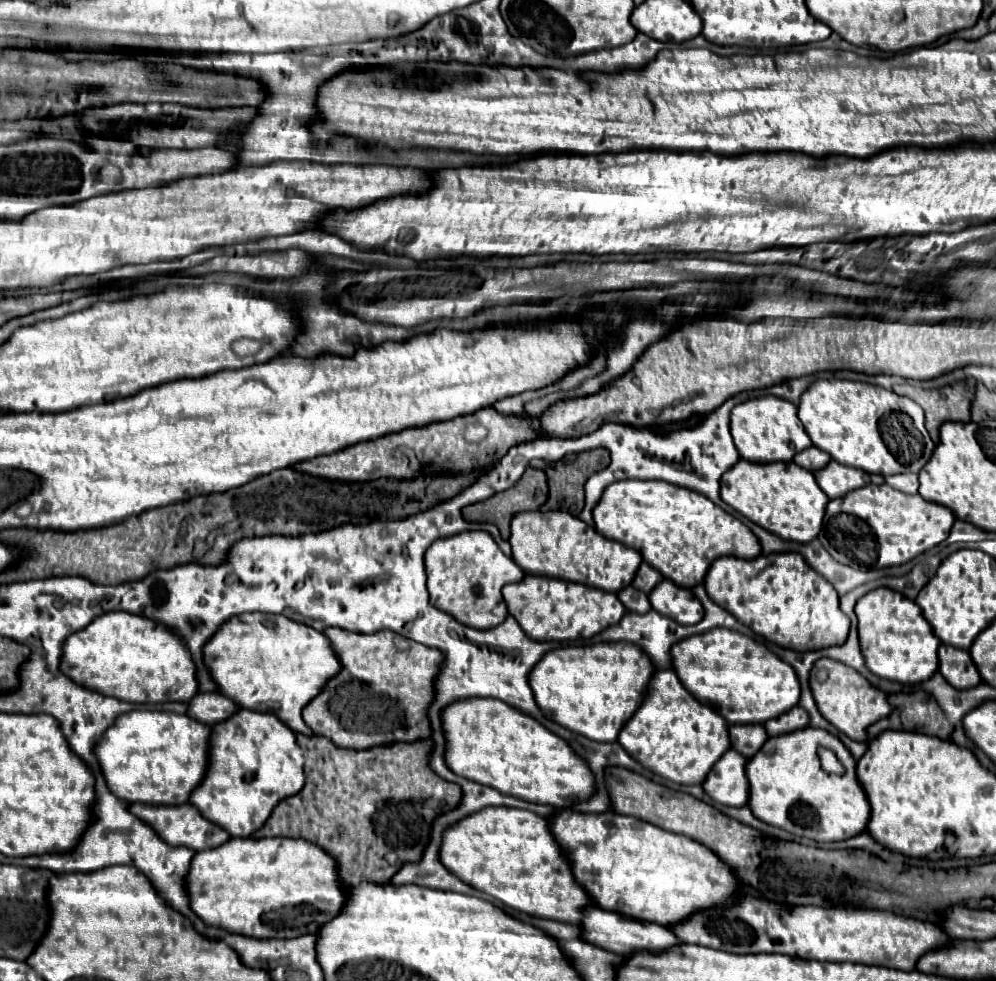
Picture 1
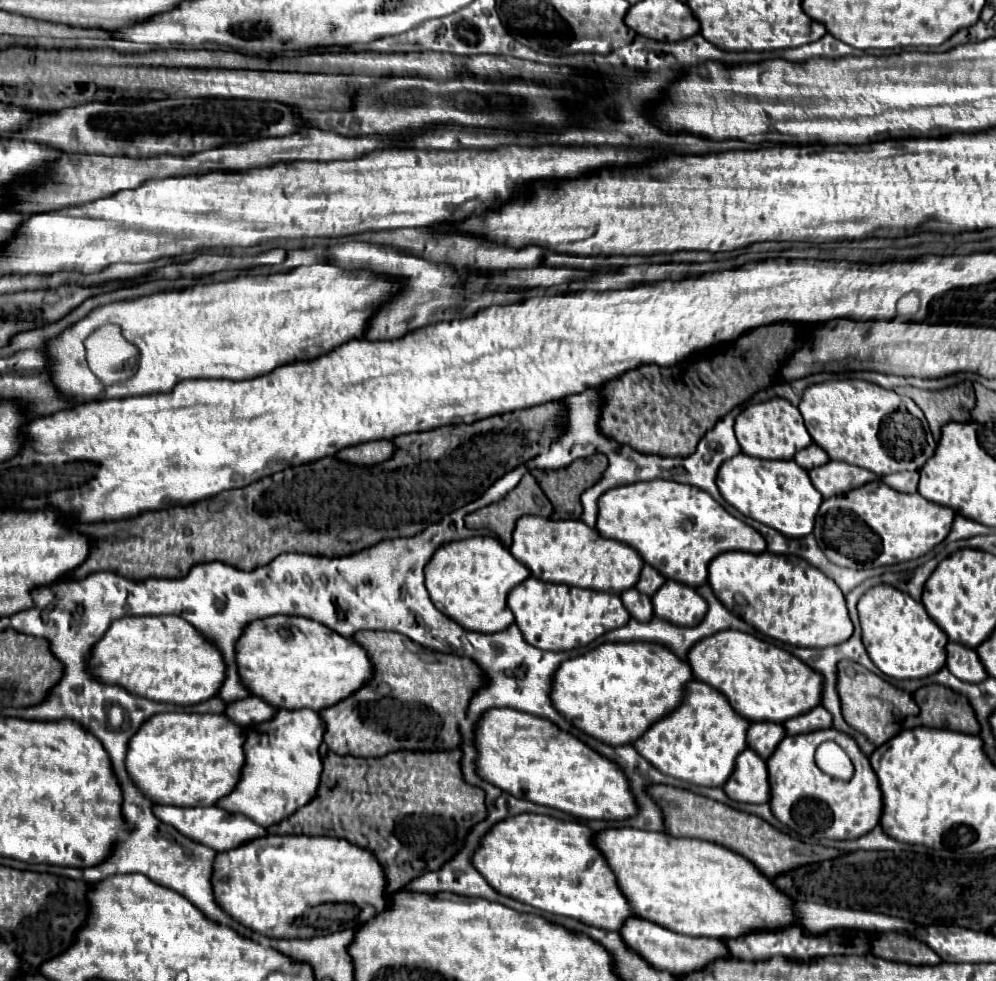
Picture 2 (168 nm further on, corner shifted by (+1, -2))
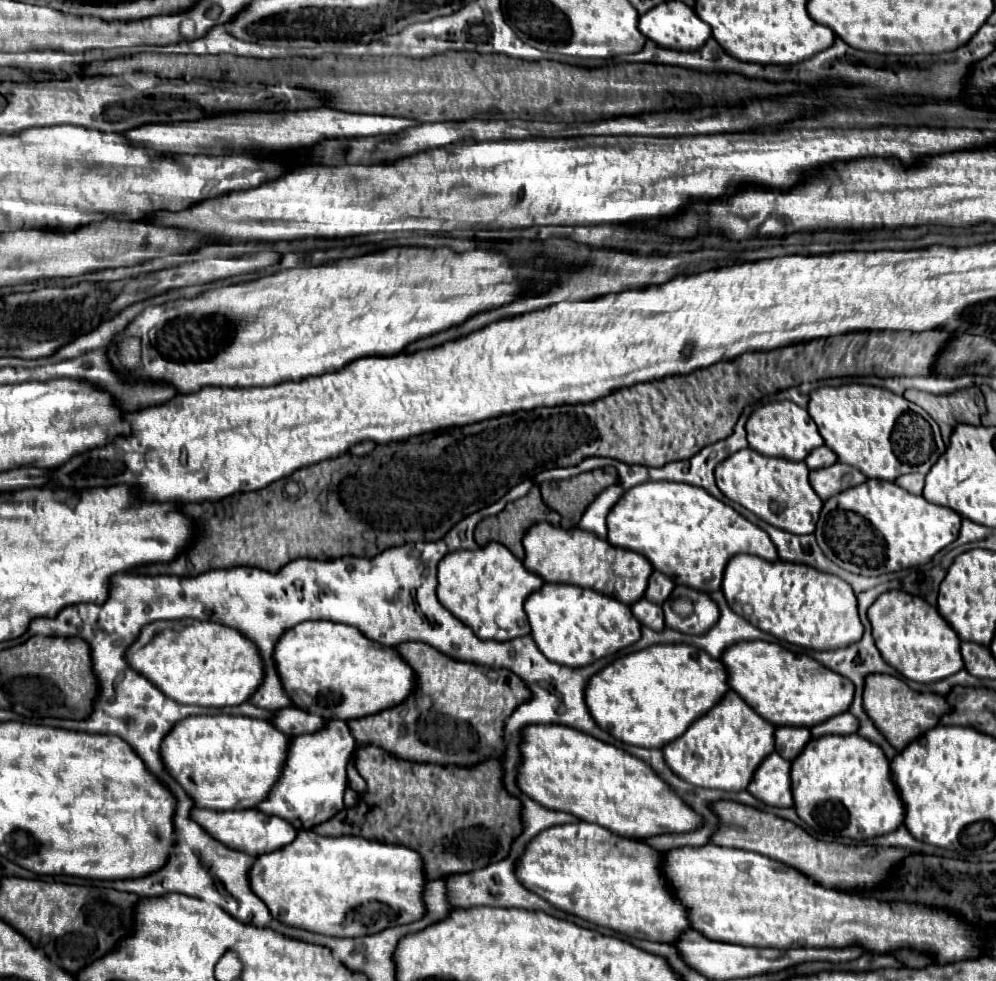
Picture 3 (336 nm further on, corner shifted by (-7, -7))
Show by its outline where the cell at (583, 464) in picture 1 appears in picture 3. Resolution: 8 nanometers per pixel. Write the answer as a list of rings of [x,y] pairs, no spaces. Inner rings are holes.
[[[612,466],[598,468],[592,472],[582,472],[570,480],[558,480],[558,482],[542,482],[542,498],[544,502],[556,510],[562,520],[562,528],[574,528],[586,506],[608,486],[616,484],[618,476]]]

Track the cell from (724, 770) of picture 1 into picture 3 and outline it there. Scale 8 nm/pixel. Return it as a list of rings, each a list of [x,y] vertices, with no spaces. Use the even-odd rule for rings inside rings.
[[[772,752],[762,760],[756,768],[752,782],[746,788],[754,798],[762,800],[764,804],[788,808],[792,806],[792,792],[790,792],[790,762],[784,760],[780,754]]]

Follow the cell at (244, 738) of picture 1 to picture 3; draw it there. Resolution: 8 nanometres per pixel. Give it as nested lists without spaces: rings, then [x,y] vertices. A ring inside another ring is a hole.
[[[328,720],[322,730],[314,734],[294,736],[294,746],[290,746],[290,758],[286,758],[286,770],[274,786],[274,794],[256,806],[264,814],[278,816],[290,822],[296,830],[310,830],[316,824],[326,822],[338,810],[344,808],[344,788],[346,788],[346,764],[352,756],[356,742],[344,720]]]

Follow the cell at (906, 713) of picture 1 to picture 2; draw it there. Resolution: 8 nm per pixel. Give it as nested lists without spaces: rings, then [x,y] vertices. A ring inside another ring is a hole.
[[[944,685],[922,687],[916,693],[920,703],[920,715],[908,717],[902,725],[904,729],[912,729],[918,725],[926,727],[948,727],[964,733],[980,733],[980,723],[970,701]]]

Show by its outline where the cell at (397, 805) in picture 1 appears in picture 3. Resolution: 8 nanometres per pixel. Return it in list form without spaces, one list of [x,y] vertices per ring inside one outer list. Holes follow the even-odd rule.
[[[362,746],[358,772],[368,783],[368,792],[354,808],[344,808],[334,818],[314,826],[314,832],[320,836],[364,836],[412,848],[424,862],[426,880],[472,872],[498,862],[522,832],[520,804],[502,790],[498,760],[484,760],[474,766],[440,766],[398,760],[378,746]]]

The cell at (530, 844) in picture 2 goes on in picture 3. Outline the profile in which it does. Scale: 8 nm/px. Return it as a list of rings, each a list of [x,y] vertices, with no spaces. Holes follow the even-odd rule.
[[[590,822],[560,824],[542,830],[526,844],[524,854],[520,854],[514,862],[518,882],[522,882],[526,890],[538,894],[542,900],[552,902],[558,910],[580,916],[592,924],[612,928],[628,938],[674,942],[682,930],[690,928],[690,922],[686,920],[686,910],[682,910],[684,906],[670,894],[658,870],[658,854],[646,842],[612,834],[610,830]]]

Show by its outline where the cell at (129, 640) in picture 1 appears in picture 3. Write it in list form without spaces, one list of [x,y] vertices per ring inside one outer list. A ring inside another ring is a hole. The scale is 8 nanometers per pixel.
[[[192,618],[146,624],[140,636],[128,646],[126,662],[132,670],[138,670],[138,674],[150,678],[168,698],[206,708],[246,702],[264,678],[258,650],[244,634],[222,624]]]

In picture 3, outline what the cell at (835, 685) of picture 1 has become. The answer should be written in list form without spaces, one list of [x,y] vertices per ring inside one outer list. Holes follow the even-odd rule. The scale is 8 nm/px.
[[[868,674],[864,680],[864,710],[872,718],[874,726],[884,734],[884,738],[896,748],[902,750],[914,738],[938,724],[938,716],[948,712],[948,704],[938,694],[920,694],[910,690],[904,682],[890,678],[886,674]]]

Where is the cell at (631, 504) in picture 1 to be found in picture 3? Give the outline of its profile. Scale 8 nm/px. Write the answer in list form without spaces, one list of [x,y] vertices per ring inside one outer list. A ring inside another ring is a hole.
[[[644,482],[630,488],[608,514],[608,542],[644,554],[656,570],[674,578],[676,584],[686,584],[708,594],[720,590],[722,572],[734,554],[756,554],[766,560],[778,560],[776,548],[764,530],[742,518],[734,508],[706,494],[704,488],[680,482]]]

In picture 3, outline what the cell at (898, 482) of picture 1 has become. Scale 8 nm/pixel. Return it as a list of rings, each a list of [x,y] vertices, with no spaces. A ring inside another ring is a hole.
[[[904,474],[904,476],[896,478],[896,484],[902,486],[904,490],[908,490],[910,494],[922,494],[924,476],[922,474]]]

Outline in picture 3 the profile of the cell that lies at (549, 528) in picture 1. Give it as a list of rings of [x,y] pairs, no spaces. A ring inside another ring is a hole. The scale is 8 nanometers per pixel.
[[[548,522],[534,524],[526,532],[524,538],[524,566],[544,578],[544,582],[558,582],[558,584],[572,584],[580,588],[590,588],[600,594],[612,596],[624,604],[638,602],[648,586],[648,578],[652,574],[652,564],[642,554],[616,548],[606,540],[600,540],[594,532],[582,528],[556,528]]]

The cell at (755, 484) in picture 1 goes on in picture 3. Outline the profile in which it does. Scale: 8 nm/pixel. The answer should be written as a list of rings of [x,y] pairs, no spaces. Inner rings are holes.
[[[746,448],[726,458],[716,468],[716,484],[726,498],[738,502],[740,506],[754,512],[758,518],[766,520],[768,524],[780,530],[790,530],[792,534],[814,534],[824,502],[810,486],[808,474],[810,470],[806,468],[804,462],[766,458]]]

